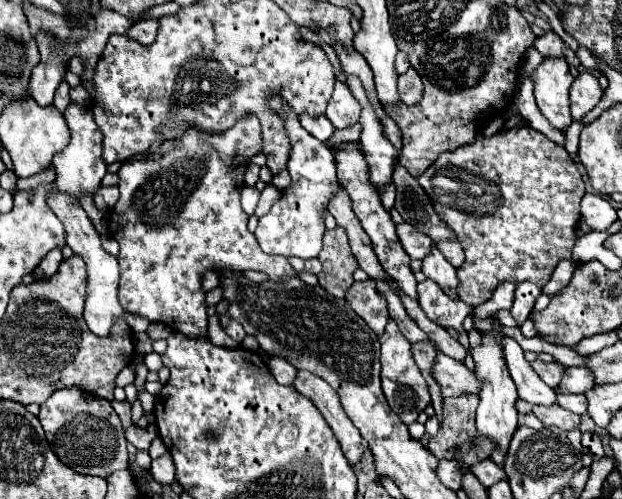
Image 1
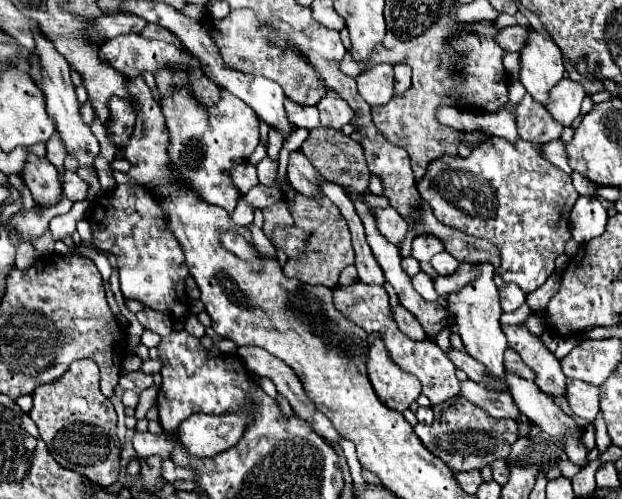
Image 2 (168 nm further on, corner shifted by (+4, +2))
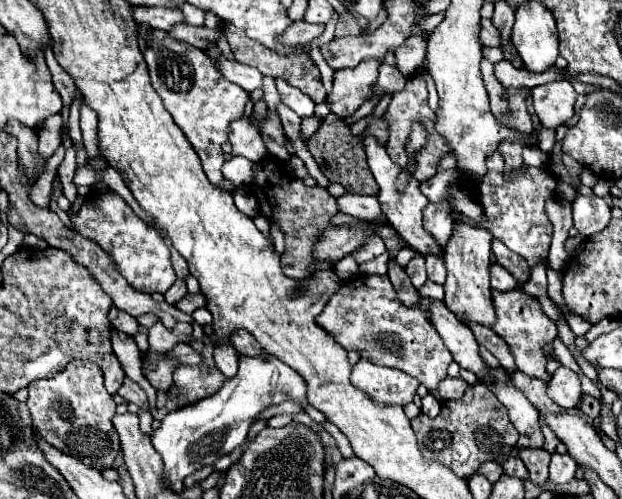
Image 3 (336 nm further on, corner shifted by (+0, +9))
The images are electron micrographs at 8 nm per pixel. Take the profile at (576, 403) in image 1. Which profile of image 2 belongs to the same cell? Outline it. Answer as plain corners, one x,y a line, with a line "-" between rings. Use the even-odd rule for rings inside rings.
502,325
502,331
522,361
532,369
534,383
548,395
564,395
566,377
562,375
560,361
544,347
538,335
530,333
524,325

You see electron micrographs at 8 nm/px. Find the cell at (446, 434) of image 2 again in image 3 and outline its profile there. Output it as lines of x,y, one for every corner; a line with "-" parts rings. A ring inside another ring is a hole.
480,382
460,400
442,402
442,410
436,418
428,418
424,414
412,418
412,428
424,458
438,460
464,478
474,474
482,462
508,456
518,442
518,430
510,424
506,408

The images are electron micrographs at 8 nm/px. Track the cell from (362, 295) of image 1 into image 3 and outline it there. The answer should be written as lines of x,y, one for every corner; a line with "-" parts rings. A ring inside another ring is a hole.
360,274
344,282
318,314
316,322
346,350
358,350
360,358
368,358
374,364
404,370
418,378
430,392
438,390
440,382
448,376
448,366
454,362
450,350
428,320
426,302
420,302
416,308
406,308
398,302
388,276

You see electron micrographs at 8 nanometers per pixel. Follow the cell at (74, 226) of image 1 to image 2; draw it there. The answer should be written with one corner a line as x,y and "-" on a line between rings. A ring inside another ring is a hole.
28,155
20,177
38,205
56,205
60,201
62,187
58,183
58,171
46,157

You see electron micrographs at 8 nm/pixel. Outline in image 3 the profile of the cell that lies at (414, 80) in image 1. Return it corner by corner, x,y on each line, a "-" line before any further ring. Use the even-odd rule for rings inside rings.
410,36
406,44
402,44
396,52
396,68
404,76
412,76
416,68
422,66
422,60
426,56
426,40
420,36

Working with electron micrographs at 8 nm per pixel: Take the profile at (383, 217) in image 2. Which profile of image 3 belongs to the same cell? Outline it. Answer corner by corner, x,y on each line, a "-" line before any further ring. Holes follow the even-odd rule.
344,194
338,200
338,208
342,208
344,214
368,220
368,222
378,222
384,218
382,208
378,204
378,196
358,196
358,194

